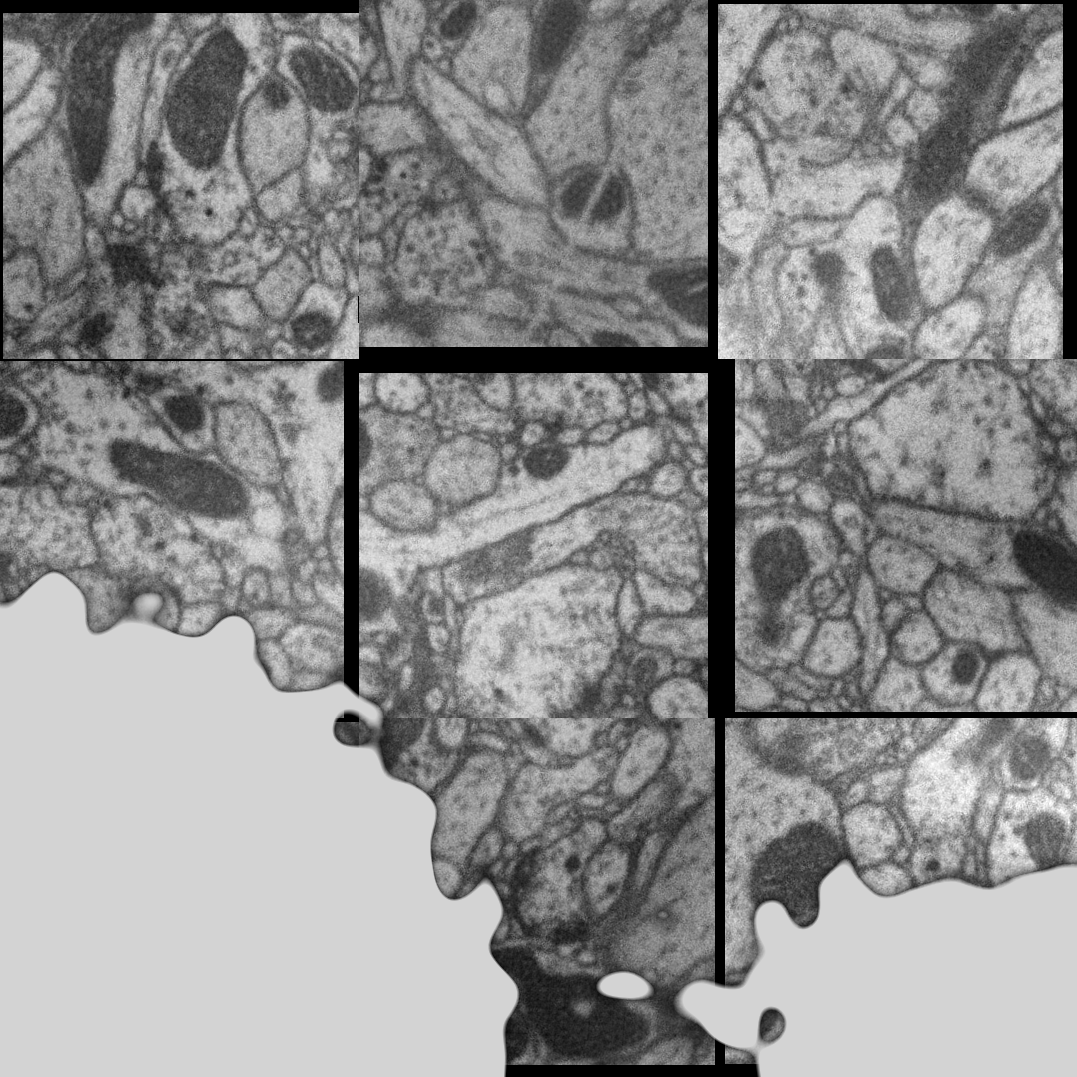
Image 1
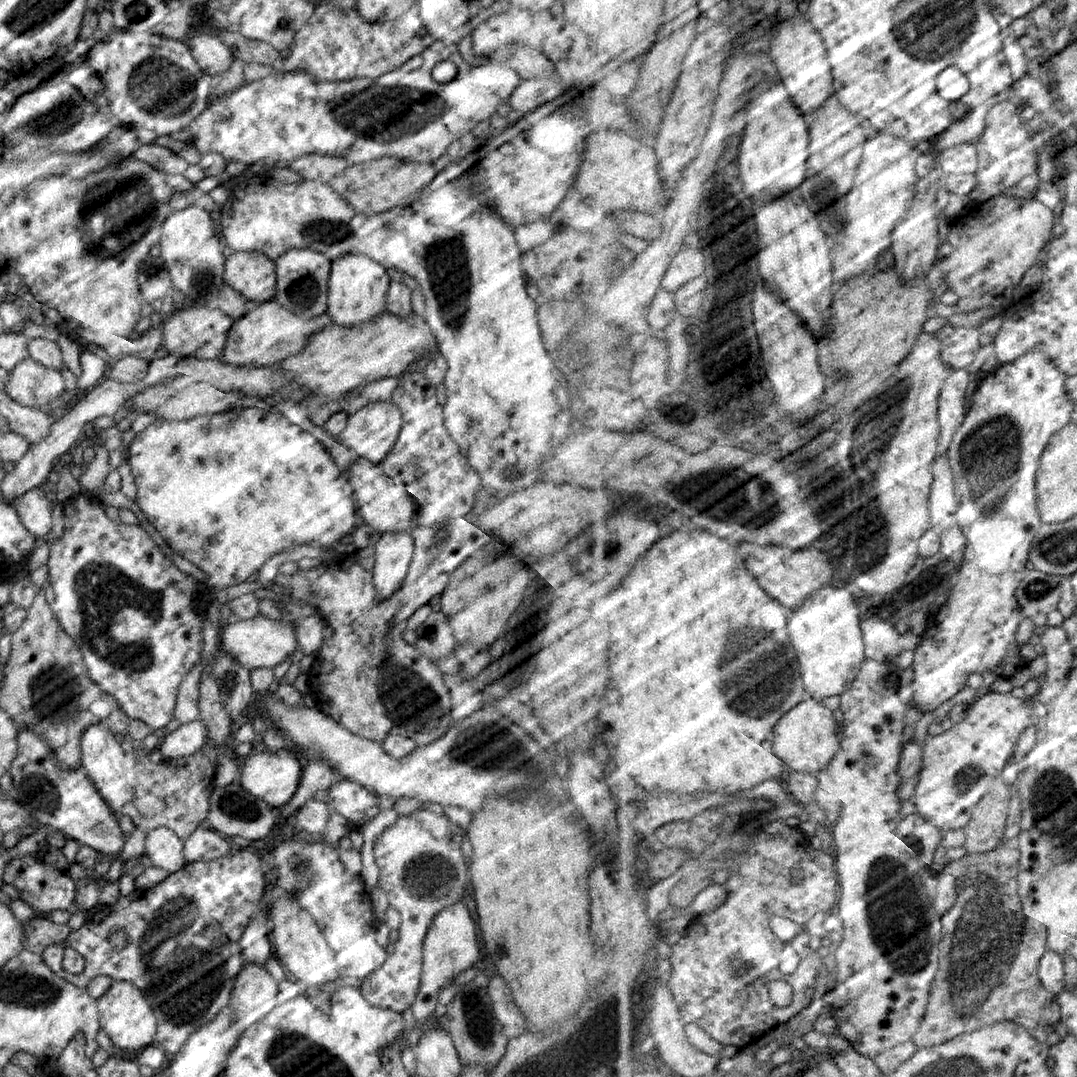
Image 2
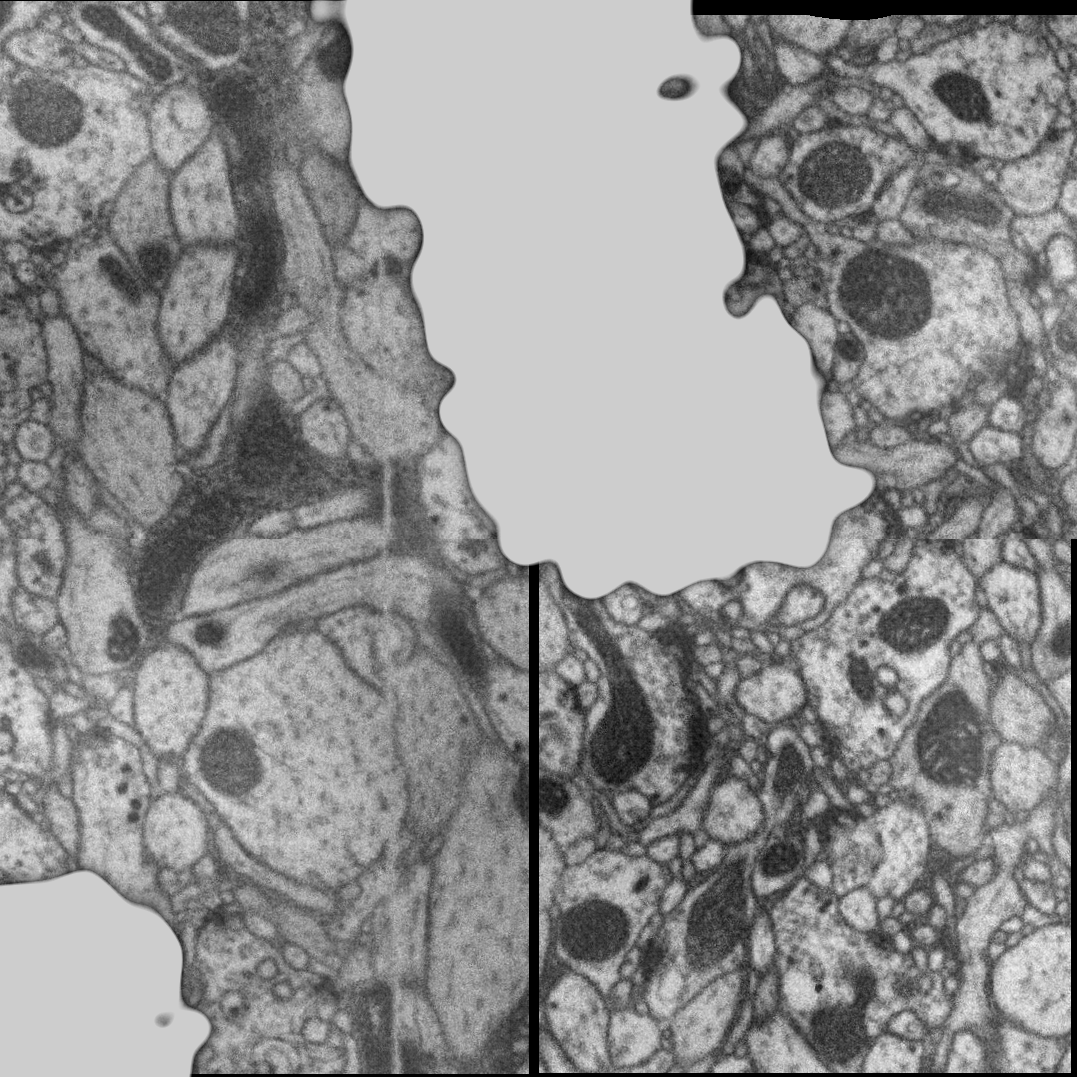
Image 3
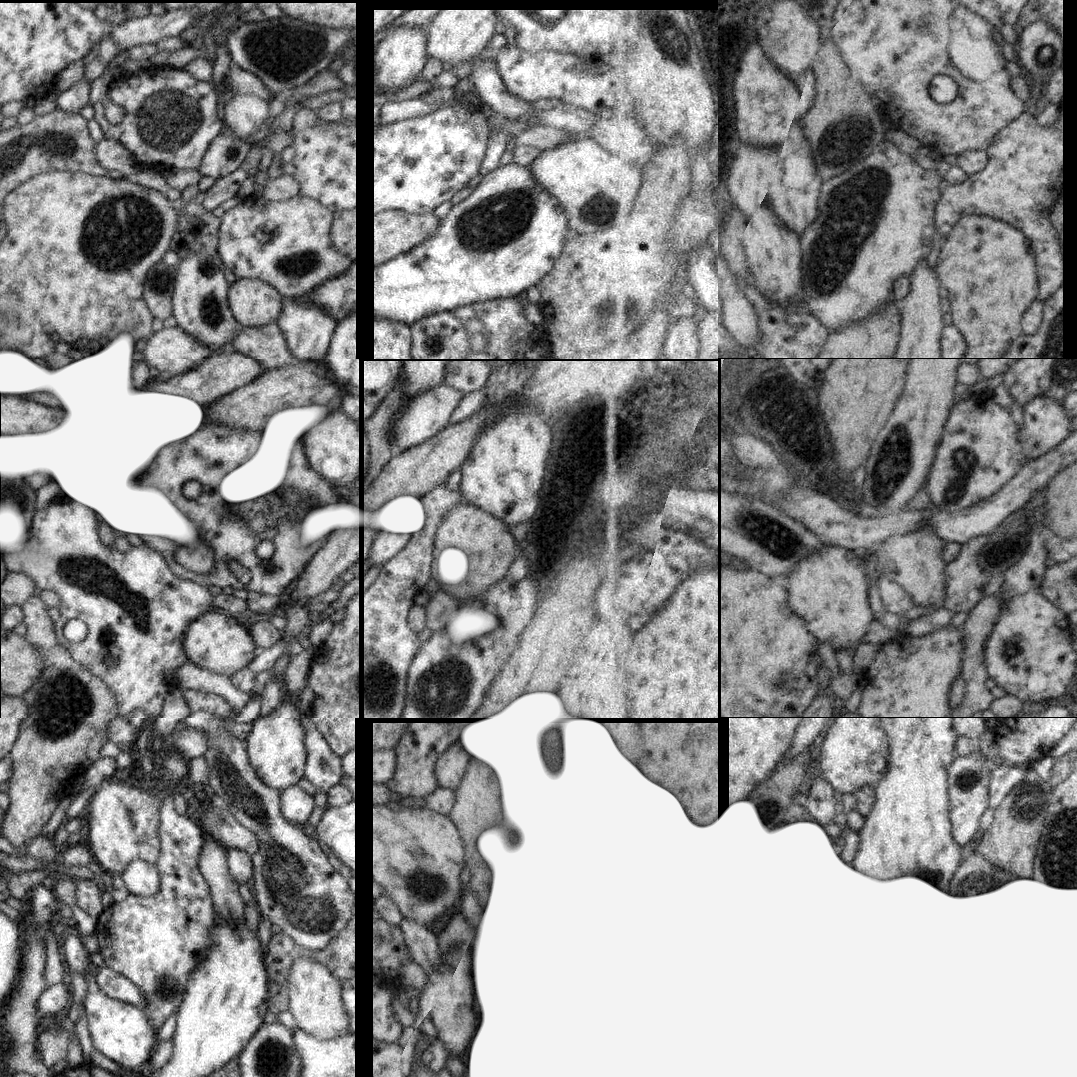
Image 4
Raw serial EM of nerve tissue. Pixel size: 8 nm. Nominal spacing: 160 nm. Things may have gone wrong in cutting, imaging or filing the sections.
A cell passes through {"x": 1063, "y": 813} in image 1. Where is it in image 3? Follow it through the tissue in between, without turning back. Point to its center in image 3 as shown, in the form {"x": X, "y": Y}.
{"x": 27, "y": 857}

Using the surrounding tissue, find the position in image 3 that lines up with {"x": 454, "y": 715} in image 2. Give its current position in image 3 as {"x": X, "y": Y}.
{"x": 564, "y": 769}

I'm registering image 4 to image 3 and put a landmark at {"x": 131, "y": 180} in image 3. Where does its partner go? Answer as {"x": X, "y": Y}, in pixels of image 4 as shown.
{"x": 850, "y": 89}

